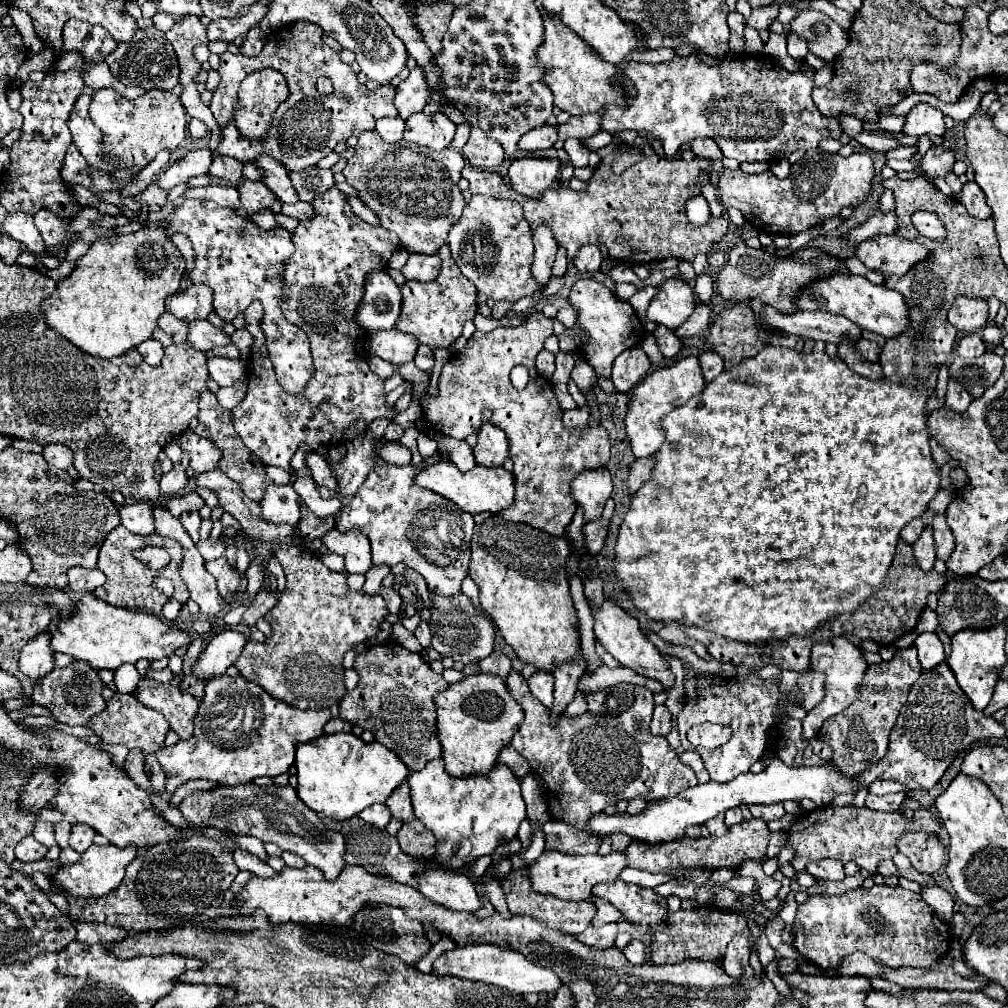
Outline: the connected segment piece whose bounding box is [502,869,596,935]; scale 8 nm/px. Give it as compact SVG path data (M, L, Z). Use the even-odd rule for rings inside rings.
M512 869L502 881L502 889L504 889L506 901L508 901L508 909L514 915L534 917L538 921L544 921L554 931L560 931L560 933L566 933L566 935L582 933L592 923L592 917L596 915L596 905L592 901L560 901L560 899L554 899L552 895L536 893L532 889L530 879L522 875L522 869Z

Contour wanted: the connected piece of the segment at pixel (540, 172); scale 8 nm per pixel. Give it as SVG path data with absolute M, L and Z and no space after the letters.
M522 155L512 161L508 169L510 185L514 191L526 197L538 199L544 189L552 187L560 173L560 161L550 157Z

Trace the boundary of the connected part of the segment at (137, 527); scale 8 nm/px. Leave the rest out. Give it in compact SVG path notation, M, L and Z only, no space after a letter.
M136 501L120 507L122 525L136 535L152 535L154 533L154 515L152 507L146 501Z

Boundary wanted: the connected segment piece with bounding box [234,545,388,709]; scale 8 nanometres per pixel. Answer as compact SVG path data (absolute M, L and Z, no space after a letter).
M280 545L274 551L276 561L282 565L286 575L286 587L280 595L280 601L270 611L274 617L272 637L266 641L248 641L242 655L234 663L240 673L248 679L264 687L272 697L286 701L298 709L328 709L332 703L340 703L344 697L344 669L342 657L352 645L364 643L372 635L380 631L380 621L388 615L386 603L380 595L370 595L366 591L352 591L346 583L346 573L330 571L320 555L298 547L298 545Z

